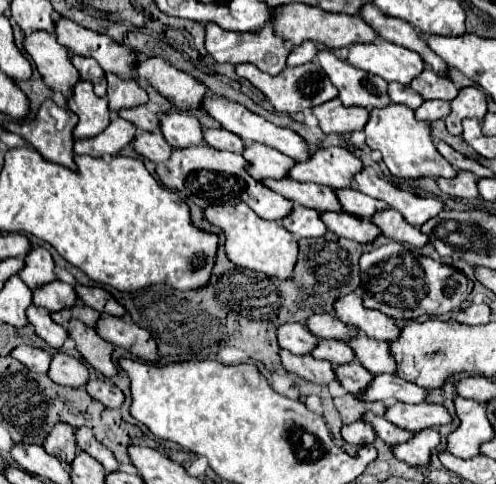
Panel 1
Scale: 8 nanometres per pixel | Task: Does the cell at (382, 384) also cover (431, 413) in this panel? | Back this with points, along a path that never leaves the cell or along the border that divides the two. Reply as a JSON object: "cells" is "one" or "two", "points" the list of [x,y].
{"cells":"two","points":[[387,404],[388,402],[398,401],[403,402],[404,404],[414,405],[421,404],[422,402],[426,401]]}

